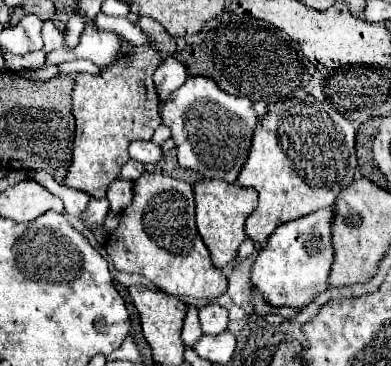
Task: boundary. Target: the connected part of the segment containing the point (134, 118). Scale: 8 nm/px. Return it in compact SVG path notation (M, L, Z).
M140 17L140 26L156 42L156 48L132 46L128 40L124 40L122 48L128 50L128 54L124 54L120 62L104 68L98 76L80 74L72 92L76 138L72 146L72 162L68 166L64 184L82 190L92 198L104 198L108 184L120 176L120 168L130 158L130 142L150 140L154 128L158 128L160 124L160 98L156 94L152 76L160 60L174 52L174 38L166 36L165 28L150 17Z

